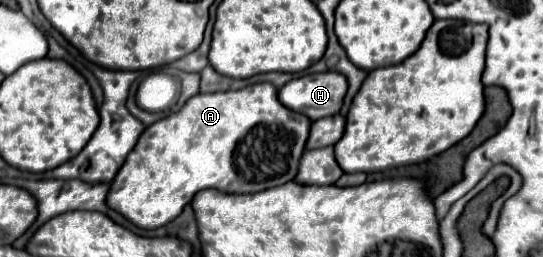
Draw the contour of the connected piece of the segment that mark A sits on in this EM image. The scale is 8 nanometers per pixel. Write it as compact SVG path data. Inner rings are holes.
M269 82L245 86L241 90L197 94L189 98L179 112L145 128L133 152L111 182L107 206L123 214L135 226L155 230L175 220L199 190L213 188L225 194L255 194L291 182L297 174L299 158L309 136L309 124L311 120L307 116L291 112L279 104L277 88Z

